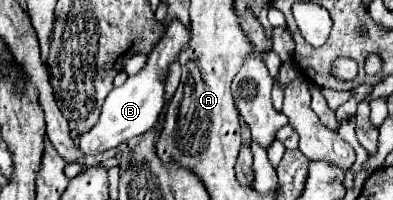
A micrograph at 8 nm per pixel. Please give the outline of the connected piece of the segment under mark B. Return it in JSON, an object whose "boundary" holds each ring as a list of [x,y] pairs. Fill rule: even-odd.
{"boundary":[[[171,20],[163,32],[163,38],[155,44],[151,54],[145,60],[145,66],[137,76],[131,76],[121,88],[113,88],[109,98],[103,104],[99,122],[79,138],[79,150],[89,154],[99,154],[103,150],[119,146],[123,140],[131,140],[133,136],[139,136],[155,126],[159,120],[159,114],[165,106],[165,80],[169,74],[169,66],[179,60],[179,54],[187,48],[187,42],[191,42],[191,30],[189,26],[183,26],[179,20]]]}

